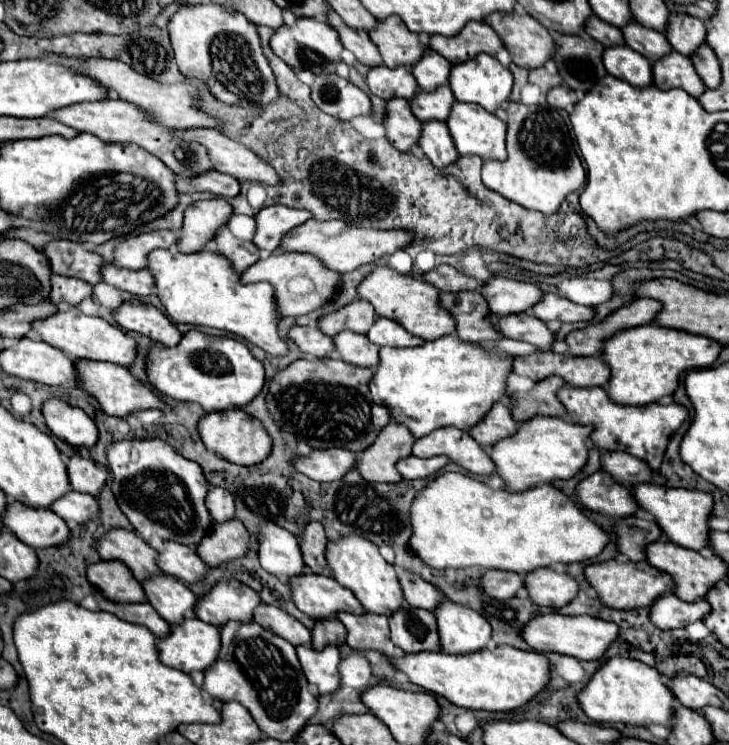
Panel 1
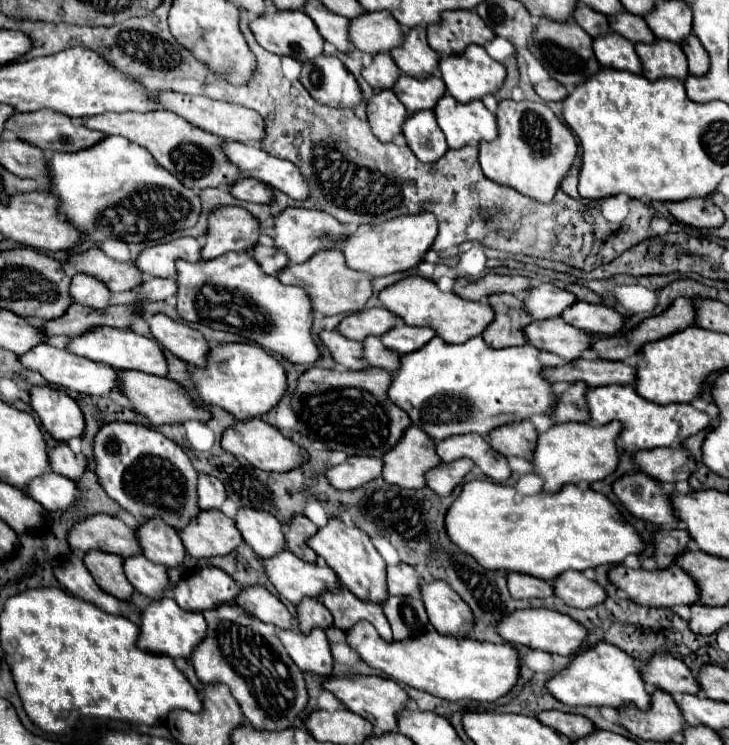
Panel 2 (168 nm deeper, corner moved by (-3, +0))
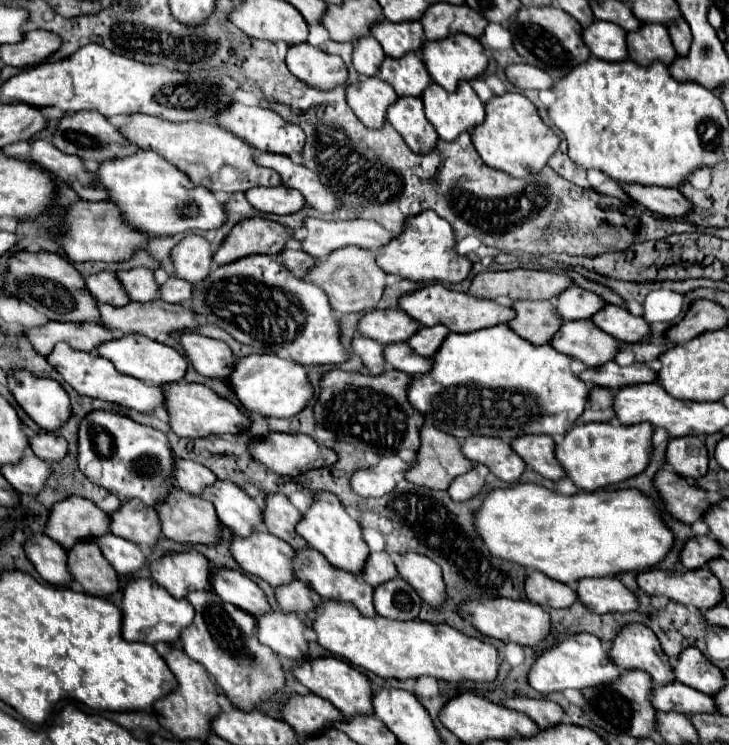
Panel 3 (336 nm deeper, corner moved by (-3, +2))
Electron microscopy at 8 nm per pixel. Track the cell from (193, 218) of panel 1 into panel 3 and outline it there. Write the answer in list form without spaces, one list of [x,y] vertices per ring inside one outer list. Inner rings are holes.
[[[248,217],[232,227],[230,235],[222,241],[212,259],[216,265],[224,265],[232,263],[232,259],[240,259],[244,255],[254,253],[276,255],[288,239],[290,235],[280,223],[270,221],[266,217]]]

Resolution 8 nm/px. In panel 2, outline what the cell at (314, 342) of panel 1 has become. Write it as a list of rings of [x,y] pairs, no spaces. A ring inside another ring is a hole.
[[[322,331],[320,341],[328,347],[336,363],[342,363],[354,371],[368,367],[368,361],[364,361],[364,351],[360,341],[352,341],[336,331]]]

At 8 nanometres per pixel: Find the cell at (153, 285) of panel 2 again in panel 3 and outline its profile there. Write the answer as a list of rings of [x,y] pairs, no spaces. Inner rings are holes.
[[[170,277],[166,283],[160,285],[160,297],[168,303],[180,303],[184,299],[190,299],[190,293],[192,293],[192,283],[178,277]]]

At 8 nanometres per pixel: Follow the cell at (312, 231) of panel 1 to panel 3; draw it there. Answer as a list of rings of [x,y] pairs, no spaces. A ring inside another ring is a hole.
[[[424,211],[420,215],[408,217],[404,221],[404,231],[390,239],[380,251],[376,251],[376,265],[384,273],[400,275],[412,281],[448,281],[458,283],[462,281],[472,263],[466,257],[454,253],[454,233],[450,223],[438,217],[434,211]]]

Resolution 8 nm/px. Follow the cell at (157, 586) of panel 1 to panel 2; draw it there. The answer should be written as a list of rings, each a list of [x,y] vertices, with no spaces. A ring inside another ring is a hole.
[[[132,555],[124,559],[124,573],[132,587],[144,593],[148,599],[158,599],[162,595],[170,595],[172,585],[168,581],[168,573],[164,565],[156,565],[148,561],[144,555]]]

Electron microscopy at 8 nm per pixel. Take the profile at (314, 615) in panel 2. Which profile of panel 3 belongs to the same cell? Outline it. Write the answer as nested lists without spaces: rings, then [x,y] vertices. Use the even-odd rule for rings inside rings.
[[[298,579],[288,587],[278,587],[276,599],[284,613],[314,613],[322,603],[322,597]]]

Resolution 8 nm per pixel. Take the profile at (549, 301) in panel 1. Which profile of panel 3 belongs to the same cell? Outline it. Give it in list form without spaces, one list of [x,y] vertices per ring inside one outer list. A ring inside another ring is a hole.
[[[606,303],[600,311],[596,311],[590,317],[590,321],[618,341],[634,343],[648,337],[648,323],[642,317],[636,317],[628,309],[618,305]]]

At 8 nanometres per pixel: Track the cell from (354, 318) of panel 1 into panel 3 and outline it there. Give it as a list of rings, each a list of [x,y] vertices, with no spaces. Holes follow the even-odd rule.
[[[374,309],[358,321],[358,331],[382,345],[408,341],[418,329],[418,321],[410,319],[402,309]]]

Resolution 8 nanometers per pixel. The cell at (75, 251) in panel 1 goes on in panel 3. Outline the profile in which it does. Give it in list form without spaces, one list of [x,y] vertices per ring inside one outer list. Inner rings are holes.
[[[146,267],[118,271],[116,277],[132,301],[144,303],[144,301],[152,301],[158,297],[158,283],[154,281],[152,271]]]

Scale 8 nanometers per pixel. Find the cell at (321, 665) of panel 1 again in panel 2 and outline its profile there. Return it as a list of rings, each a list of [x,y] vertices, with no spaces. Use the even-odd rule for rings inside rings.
[[[278,629],[276,637],[302,671],[312,671],[324,677],[332,675],[332,655],[322,629],[312,629],[308,635],[292,629]]]

